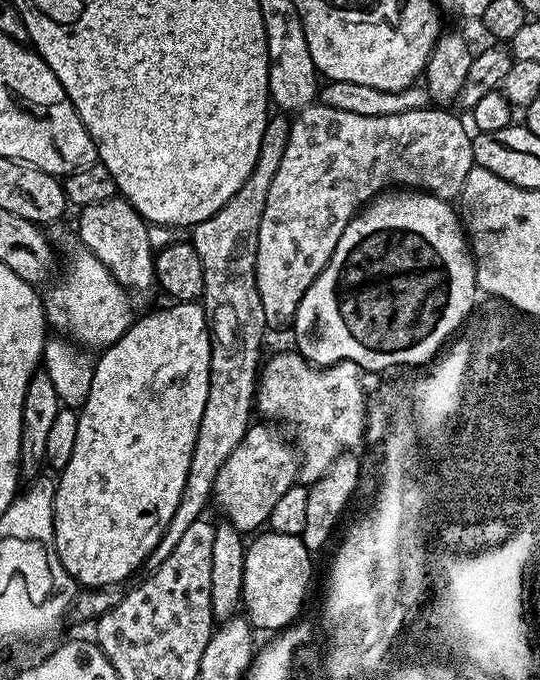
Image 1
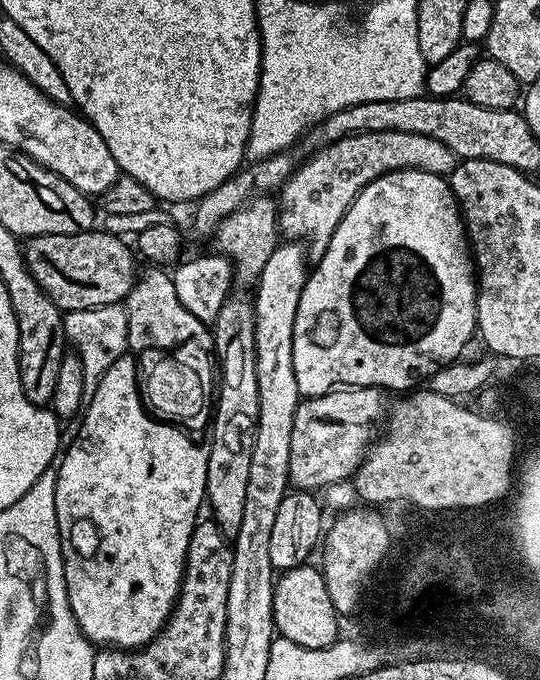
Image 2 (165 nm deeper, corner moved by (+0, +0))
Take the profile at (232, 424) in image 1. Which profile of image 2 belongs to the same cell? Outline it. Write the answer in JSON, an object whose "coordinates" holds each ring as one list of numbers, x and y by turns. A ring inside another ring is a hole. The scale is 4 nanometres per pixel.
{"coordinates":[[260,194,248,201,234,215,223,220,214,233,215,251,232,263,232,278,237,285,251,289,262,274,262,266,274,254,280,230,278,204,271,195]]}

